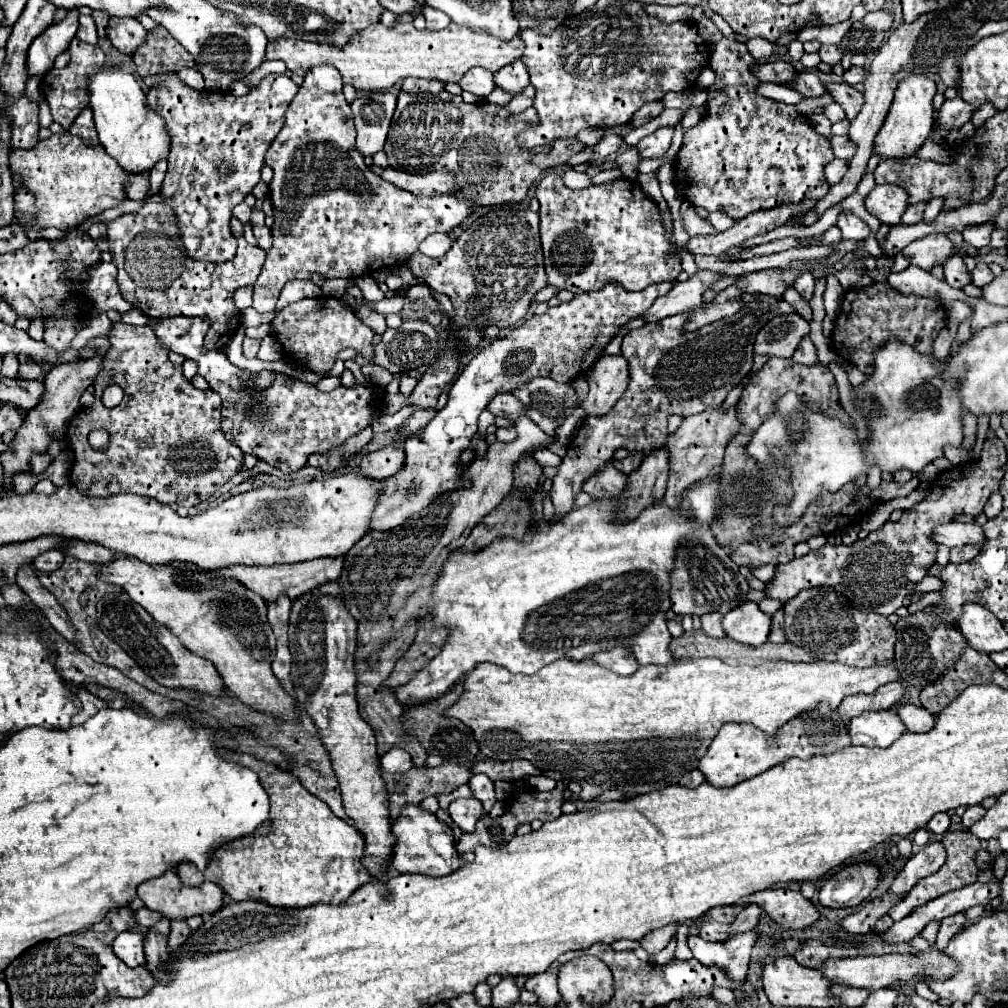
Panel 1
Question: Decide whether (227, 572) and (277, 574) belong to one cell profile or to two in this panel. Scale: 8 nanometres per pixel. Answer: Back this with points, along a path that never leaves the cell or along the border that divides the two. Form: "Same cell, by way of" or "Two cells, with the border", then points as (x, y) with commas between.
Same cell, by way of (252, 573)

